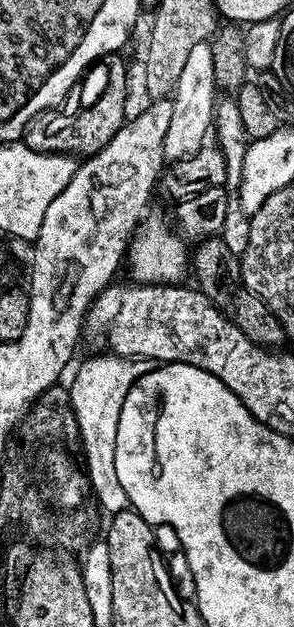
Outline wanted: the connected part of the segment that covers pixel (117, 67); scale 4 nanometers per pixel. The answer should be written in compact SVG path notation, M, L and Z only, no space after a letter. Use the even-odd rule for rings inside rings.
M119 52L109 53L108 56L101 57L99 61L89 65L74 93L76 102L72 105L72 117L66 118L64 125L50 130L45 141L43 120L33 121L24 131L23 144L29 145L39 153L48 150L65 155L91 155L106 147L106 143L114 139L114 135L125 122L123 107L126 105L130 69L124 66L120 56Z

